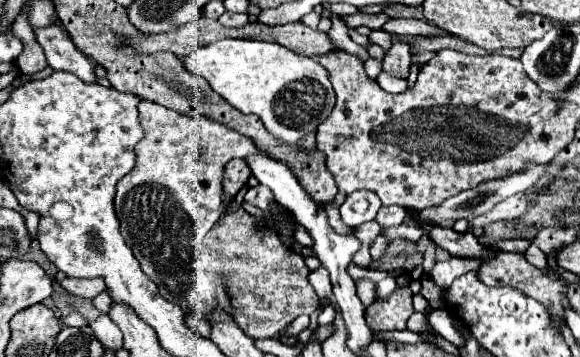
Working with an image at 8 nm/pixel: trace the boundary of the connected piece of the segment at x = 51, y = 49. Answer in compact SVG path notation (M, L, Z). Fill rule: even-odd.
M50 24L44 28L32 28L32 30L34 30L34 36L48 58L50 68L72 72L88 84L96 82L94 62L88 60L82 52L78 52L74 48L70 36L58 24Z

